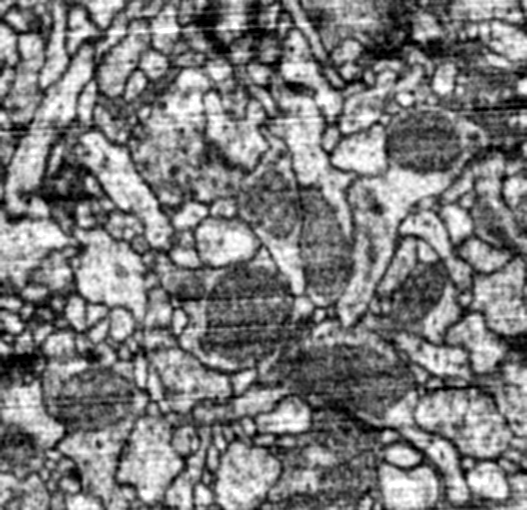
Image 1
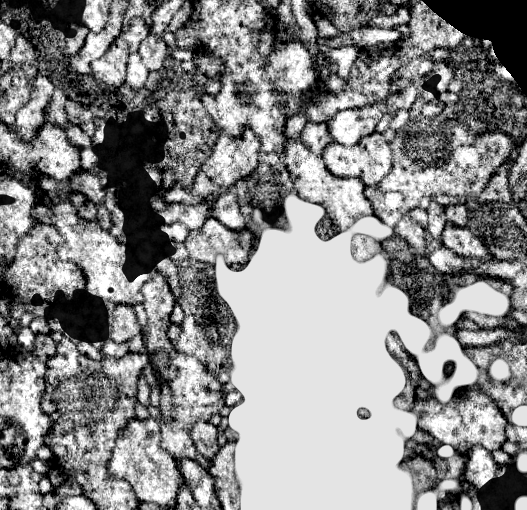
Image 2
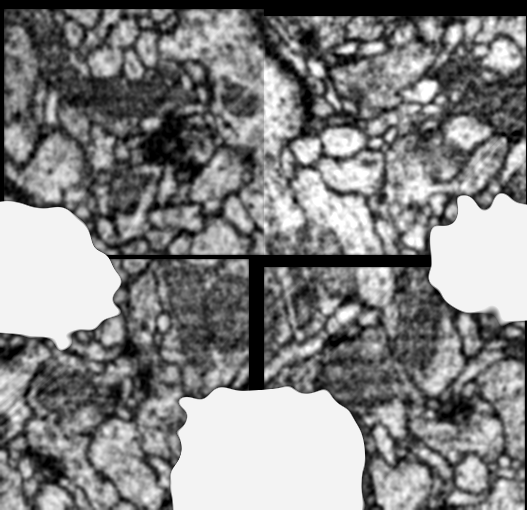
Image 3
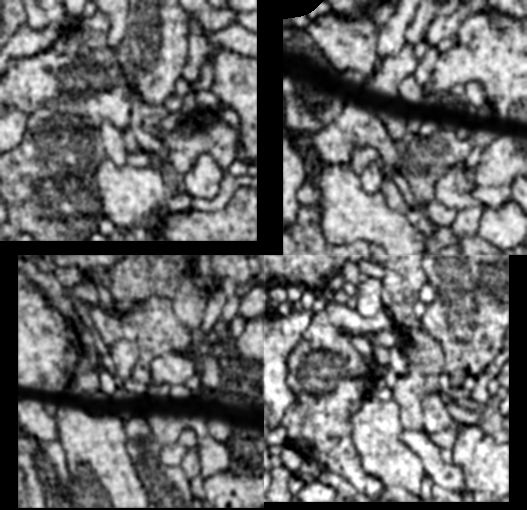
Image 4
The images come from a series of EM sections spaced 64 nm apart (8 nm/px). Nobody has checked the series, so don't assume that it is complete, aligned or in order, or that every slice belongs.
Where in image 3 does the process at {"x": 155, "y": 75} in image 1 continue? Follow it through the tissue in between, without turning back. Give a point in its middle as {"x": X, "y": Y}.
{"x": 147, "y": 49}

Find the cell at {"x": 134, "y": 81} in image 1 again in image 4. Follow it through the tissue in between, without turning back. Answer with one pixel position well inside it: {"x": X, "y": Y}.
{"x": 410, "y": 92}

